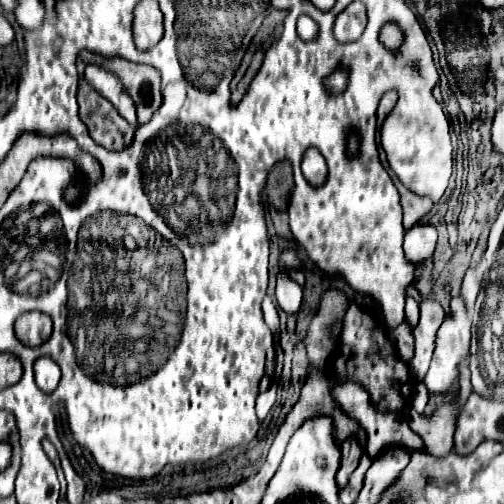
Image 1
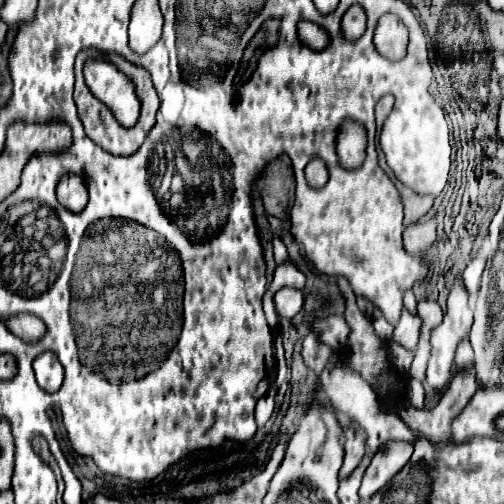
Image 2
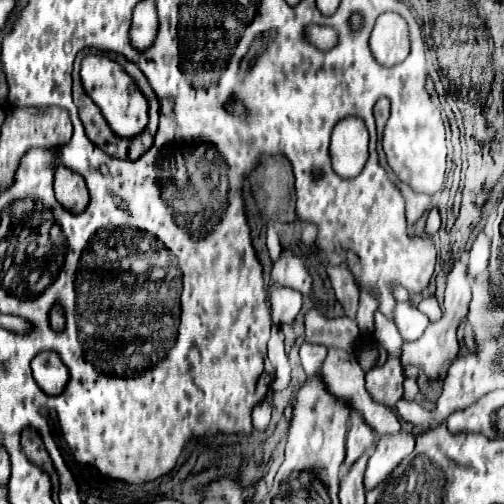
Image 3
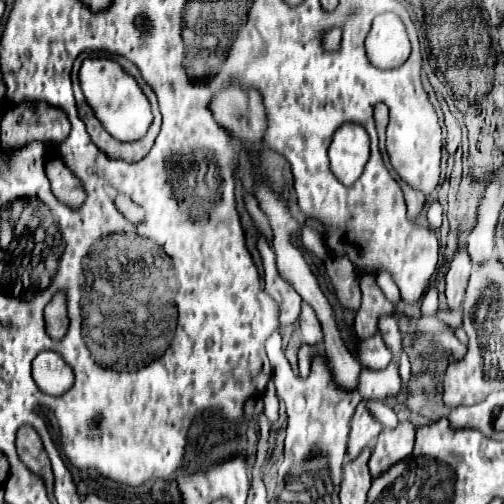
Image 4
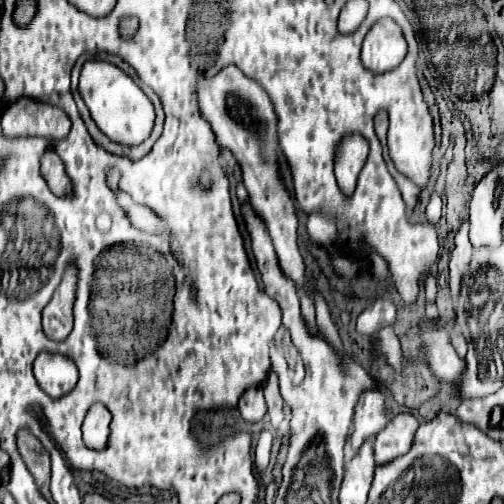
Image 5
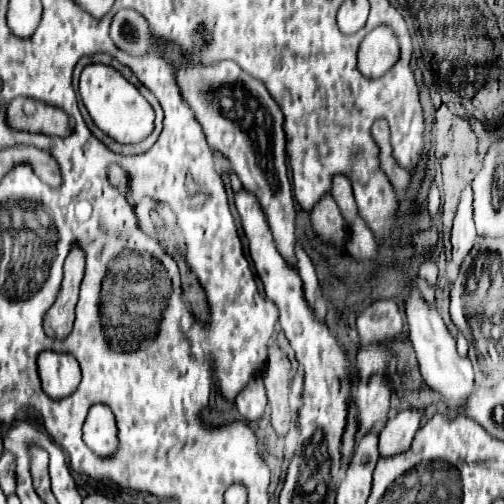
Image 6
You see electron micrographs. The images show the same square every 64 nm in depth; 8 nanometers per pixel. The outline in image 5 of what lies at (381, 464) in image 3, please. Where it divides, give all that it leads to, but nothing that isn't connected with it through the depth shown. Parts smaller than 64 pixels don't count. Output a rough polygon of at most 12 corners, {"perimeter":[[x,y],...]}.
{"perimeter":[[412,412],[390,418],[376,436],[376,462],[406,454],[418,420]]}

